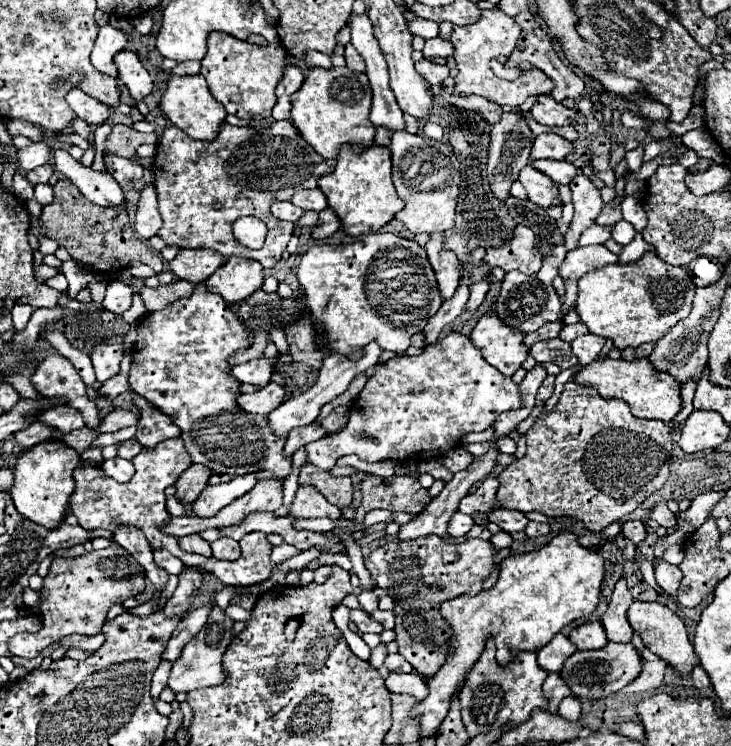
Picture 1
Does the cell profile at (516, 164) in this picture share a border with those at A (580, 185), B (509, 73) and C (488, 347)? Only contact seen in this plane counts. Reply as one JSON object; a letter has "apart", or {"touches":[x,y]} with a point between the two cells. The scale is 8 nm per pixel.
{"A":"apart","B":"apart","C":"apart"}

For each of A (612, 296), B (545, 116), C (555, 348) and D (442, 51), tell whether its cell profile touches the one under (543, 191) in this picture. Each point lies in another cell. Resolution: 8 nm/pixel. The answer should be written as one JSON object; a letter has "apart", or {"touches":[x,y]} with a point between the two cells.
{"A":"apart","B":"apart","C":"apart","D":"apart"}

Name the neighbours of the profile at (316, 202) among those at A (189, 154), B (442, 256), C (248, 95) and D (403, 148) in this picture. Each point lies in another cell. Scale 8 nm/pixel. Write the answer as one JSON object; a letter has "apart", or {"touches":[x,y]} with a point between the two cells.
{"A":{"touches":[301,189]},"B":"apart","C":"apart","D":"apart"}

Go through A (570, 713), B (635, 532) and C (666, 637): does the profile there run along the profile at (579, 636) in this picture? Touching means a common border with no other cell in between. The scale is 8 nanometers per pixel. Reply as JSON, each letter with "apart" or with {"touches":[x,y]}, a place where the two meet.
{"A":"apart","B":"apart","C":"apart"}

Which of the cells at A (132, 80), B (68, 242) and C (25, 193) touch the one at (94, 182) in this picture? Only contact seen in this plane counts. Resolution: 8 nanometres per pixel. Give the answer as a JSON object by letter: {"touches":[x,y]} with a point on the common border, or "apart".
{"A":"apart","B":{"touches":[87,198]},"C":"apart"}

